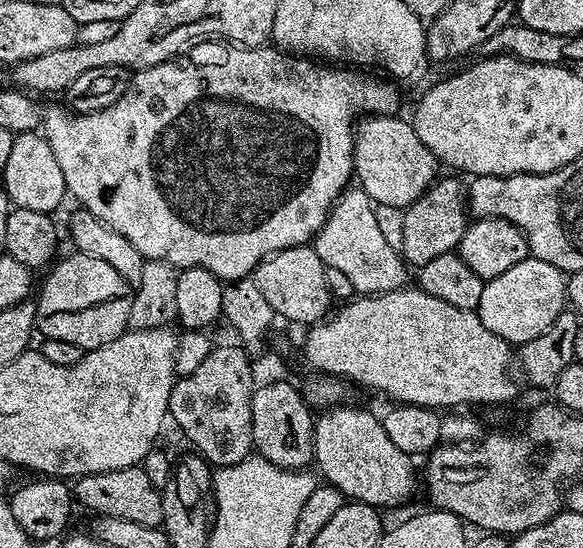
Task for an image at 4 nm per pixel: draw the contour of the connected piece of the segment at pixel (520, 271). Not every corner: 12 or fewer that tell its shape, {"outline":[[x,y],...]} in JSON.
{"outline":[[534,258],[484,283],[477,311],[507,344],[565,311],[564,273]]}

